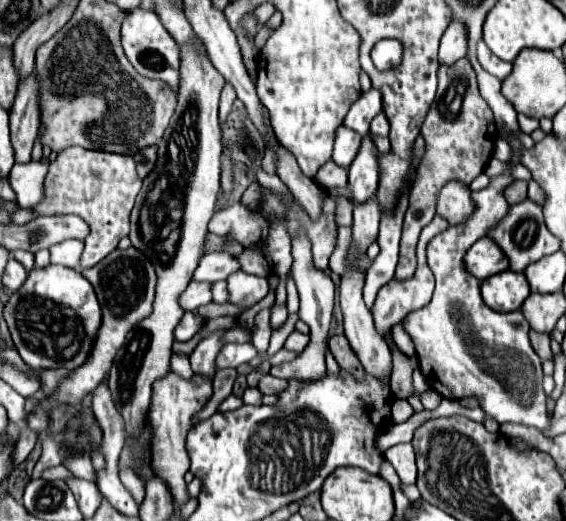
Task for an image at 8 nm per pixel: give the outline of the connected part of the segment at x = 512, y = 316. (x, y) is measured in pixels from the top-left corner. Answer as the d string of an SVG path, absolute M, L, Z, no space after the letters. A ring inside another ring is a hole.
M510 171L490 179L486 189L474 191L476 213L466 223L448 227L428 243L428 265L436 277L432 301L408 313L402 325L410 333L416 347L416 357L430 389L446 399L476 397L486 415L498 423L514 421L532 425L540 431L548 429L546 393L542 389L542 365L528 339L528 321L520 311L498 313L492 311L480 295L480 281L464 269L464 253L468 247L484 237L506 213L508 203L504 189L512 183Z

